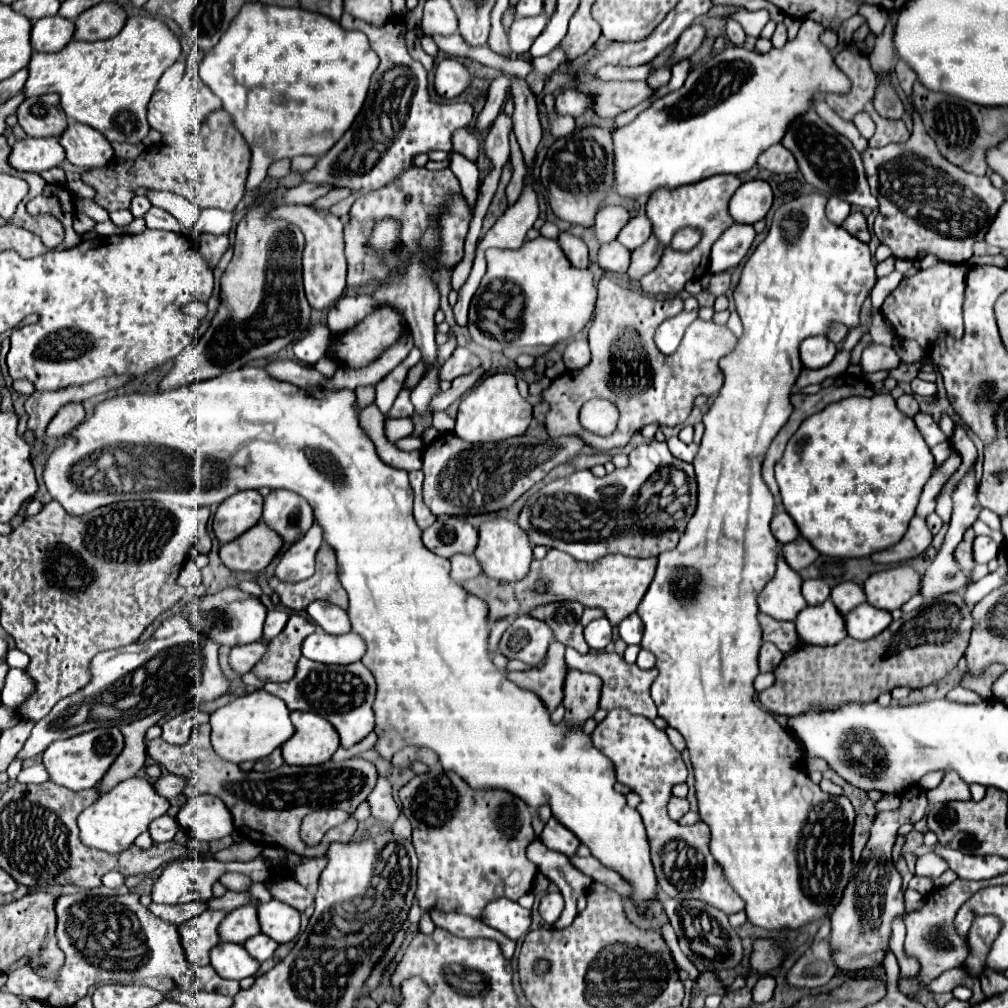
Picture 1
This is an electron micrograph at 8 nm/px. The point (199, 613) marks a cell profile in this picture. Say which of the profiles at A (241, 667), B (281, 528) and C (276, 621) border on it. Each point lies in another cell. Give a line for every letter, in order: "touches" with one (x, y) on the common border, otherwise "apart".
A: touches (246, 644)
B: apart
C: touches (263, 625)

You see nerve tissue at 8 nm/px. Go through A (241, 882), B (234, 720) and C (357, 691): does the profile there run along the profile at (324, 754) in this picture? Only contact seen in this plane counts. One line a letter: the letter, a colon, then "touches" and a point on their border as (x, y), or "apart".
A: apart
B: touches (293, 725)
C: touches (321, 717)

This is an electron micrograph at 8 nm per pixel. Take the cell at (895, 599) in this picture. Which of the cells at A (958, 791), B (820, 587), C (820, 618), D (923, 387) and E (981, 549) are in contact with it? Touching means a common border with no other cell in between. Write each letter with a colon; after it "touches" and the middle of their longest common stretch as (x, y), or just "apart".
A: apart
B: apart
C: apart
D: apart
E: apart

